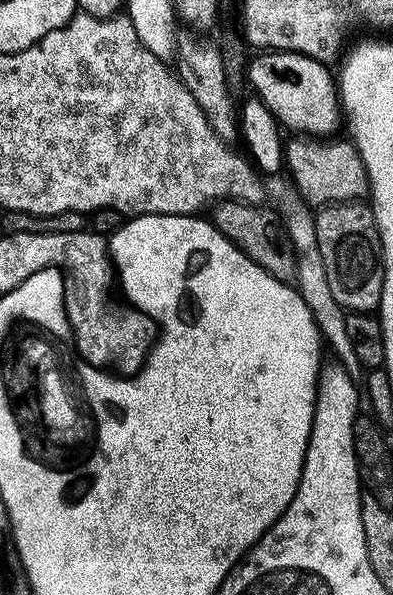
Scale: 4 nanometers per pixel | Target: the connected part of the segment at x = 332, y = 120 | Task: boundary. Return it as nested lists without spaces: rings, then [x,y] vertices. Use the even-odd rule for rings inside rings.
[[[265,51],[247,65],[247,85],[254,89],[256,100],[262,101],[272,111],[273,117],[286,130],[294,129],[297,135],[329,139],[343,125],[339,100],[339,85],[329,74],[330,66],[302,53]]]

